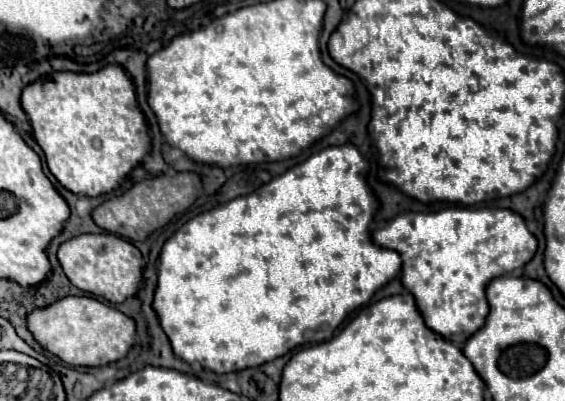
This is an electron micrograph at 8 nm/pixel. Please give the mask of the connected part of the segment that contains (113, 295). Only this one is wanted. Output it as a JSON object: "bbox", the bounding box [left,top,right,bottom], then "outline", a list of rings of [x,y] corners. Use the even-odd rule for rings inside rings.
{"bbox":[57,235,141,303],"outline":[[[77,235],[59,245],[57,259],[71,285],[109,303],[123,303],[141,285],[141,253],[117,235]]]}

